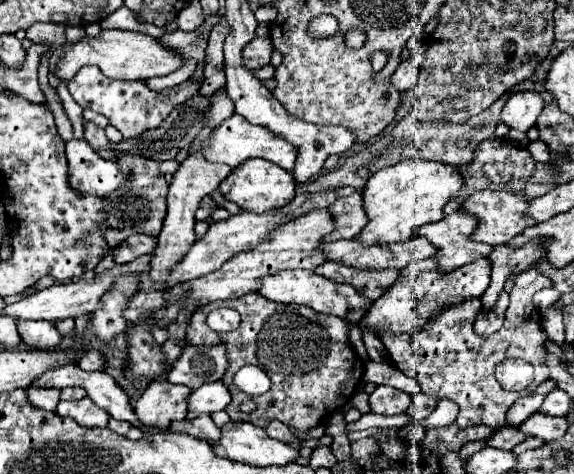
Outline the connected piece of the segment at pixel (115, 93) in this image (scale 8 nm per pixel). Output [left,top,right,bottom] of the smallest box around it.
[68,66,198,138]

